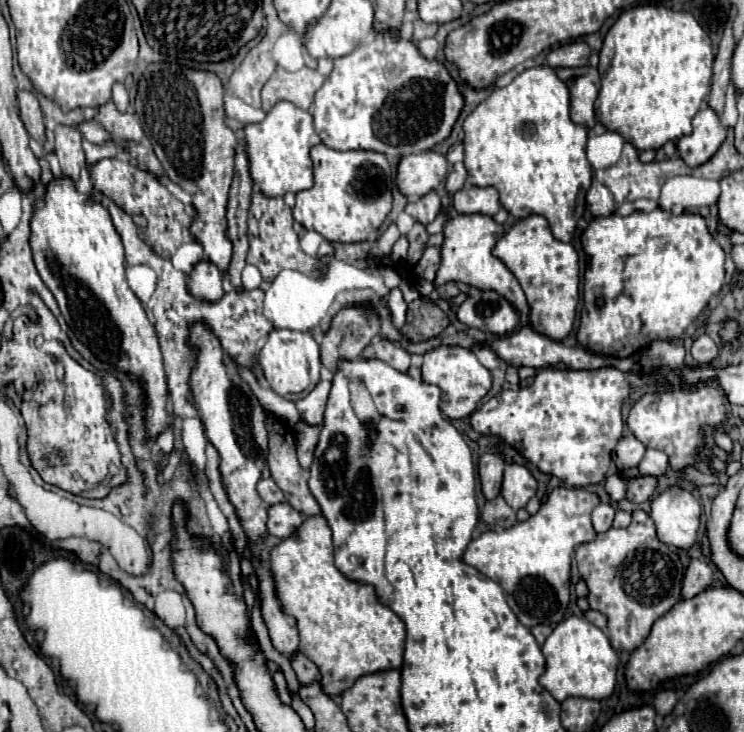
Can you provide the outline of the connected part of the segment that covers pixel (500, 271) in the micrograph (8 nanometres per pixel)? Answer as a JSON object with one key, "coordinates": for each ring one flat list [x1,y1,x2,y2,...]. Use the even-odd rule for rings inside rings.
{"coordinates":[[459,215,447,221,445,225,445,241,441,245,441,267,437,271,435,283,445,285,447,281,461,281,465,285,477,287,481,291,497,291,507,301,511,301,523,317,529,315,529,307,523,295,523,289,515,275,493,255,493,249,499,241,499,237,505,233,505,227,495,223,489,215]]}

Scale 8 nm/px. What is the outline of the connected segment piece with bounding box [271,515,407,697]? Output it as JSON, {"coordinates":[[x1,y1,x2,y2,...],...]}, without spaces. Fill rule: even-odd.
{"coordinates":[[323,515,305,519,289,539,271,551,271,571,283,611,297,619,299,651,319,667,323,693,337,697,363,675,401,669,405,623,379,603,373,587,345,579,335,567,333,541]]}

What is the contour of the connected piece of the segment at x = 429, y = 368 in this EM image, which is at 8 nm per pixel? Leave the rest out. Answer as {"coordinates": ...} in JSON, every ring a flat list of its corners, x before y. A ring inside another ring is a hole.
{"coordinates":[[451,345,451,347,435,347,431,351,427,351,423,355,423,365,421,367,422,380,425,383,433,383,441,389,441,411,449,417,449,419,463,419,469,417,469,413,473,413,479,405,479,401,489,393,491,389,491,373,489,369,485,369,479,359,475,357,473,351,459,347,459,345]]}

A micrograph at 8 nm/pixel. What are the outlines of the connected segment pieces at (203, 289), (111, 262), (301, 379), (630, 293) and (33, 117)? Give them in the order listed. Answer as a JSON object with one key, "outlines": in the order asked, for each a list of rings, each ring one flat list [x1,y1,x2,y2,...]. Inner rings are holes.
{"outlines":[[[203,261,197,263,193,273,189,275,189,289,191,293,195,293,195,297,203,297,207,301,217,301,219,297,223,297,223,275,217,269,217,265]],[[71,177,53,179,45,187,43,207,33,209,31,251,41,279,57,299,71,331,101,361,141,381,147,393,147,431,153,437,163,433,169,427,169,395,159,339,143,303,127,283,123,245,109,211,91,195,81,193]],[[275,329,269,333,267,343,259,351,259,365,269,387,279,397,293,397,297,393,311,393,319,383,321,361,319,361,319,343,309,333,299,333,291,329]],[[655,209,651,213,635,211,627,217,615,213,597,217,585,229,581,243,589,257,589,265,583,274,583,307,577,341,593,353,629,357,657,339,679,339,725,283,727,253,709,233,705,219,697,213,673,215],[599,297,605,299,603,307,596,306]],[[19,91,17,101,19,101,19,117,21,117,27,133,37,143,43,143,45,141,45,125,43,125,43,113,41,113,39,101,29,91]]]}

